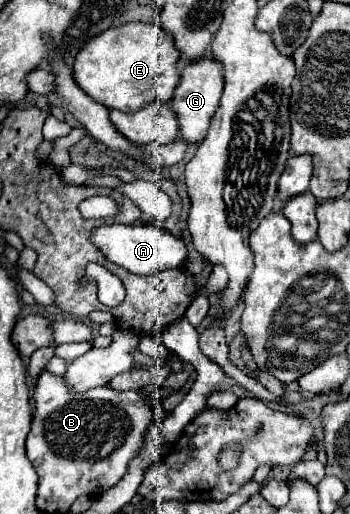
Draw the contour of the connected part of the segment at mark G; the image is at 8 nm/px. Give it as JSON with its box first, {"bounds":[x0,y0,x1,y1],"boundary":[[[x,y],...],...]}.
{"bounds":[172,55,224,145],"boundary":[[[206,55],[202,61],[194,63],[194,65],[186,65],[180,77],[180,83],[174,91],[172,97],[172,111],[178,117],[178,129],[180,129],[180,141],[184,141],[186,145],[198,145],[206,139],[208,129],[210,129],[210,121],[218,109],[220,103],[220,95],[224,89],[222,83],[222,65],[216,65],[216,61],[212,61],[210,55]]]}

